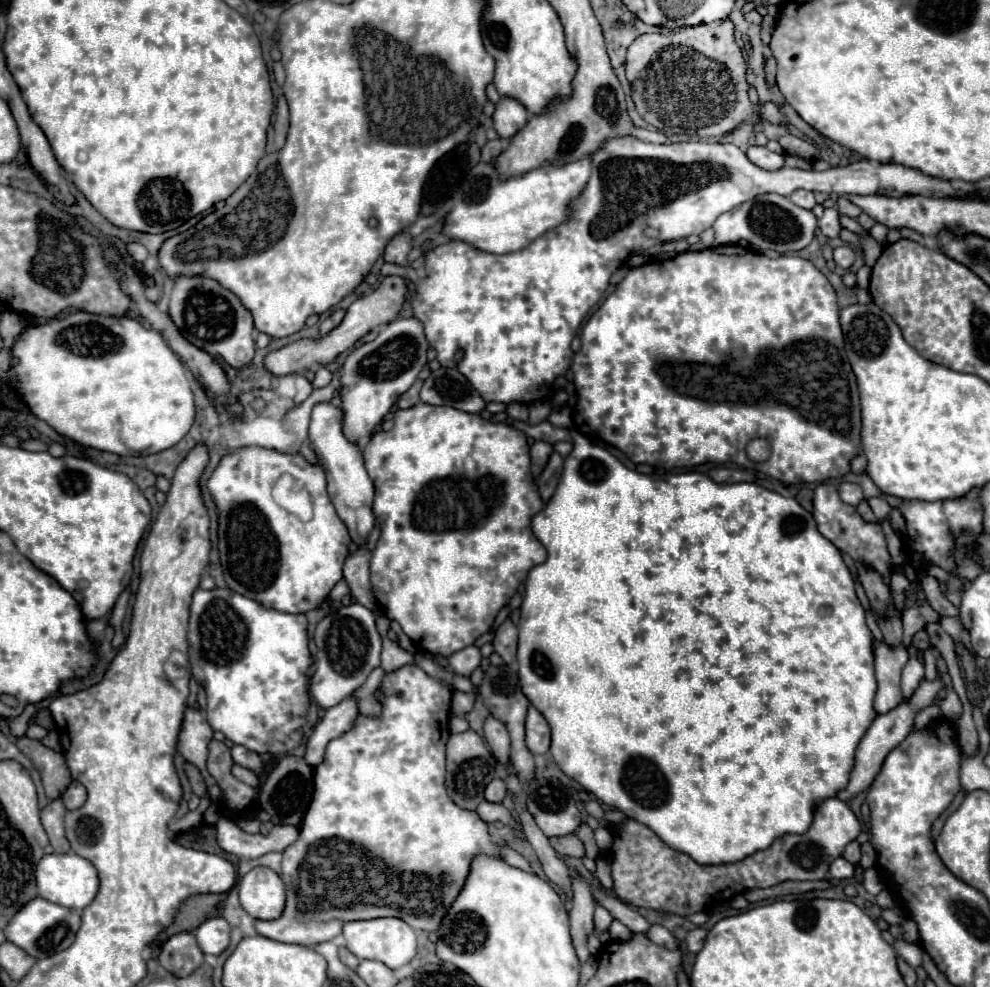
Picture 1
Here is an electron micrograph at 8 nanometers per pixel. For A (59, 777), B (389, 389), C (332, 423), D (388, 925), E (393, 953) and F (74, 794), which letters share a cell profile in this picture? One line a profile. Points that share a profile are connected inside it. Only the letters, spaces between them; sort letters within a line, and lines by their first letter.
A
B
C
D E
F

